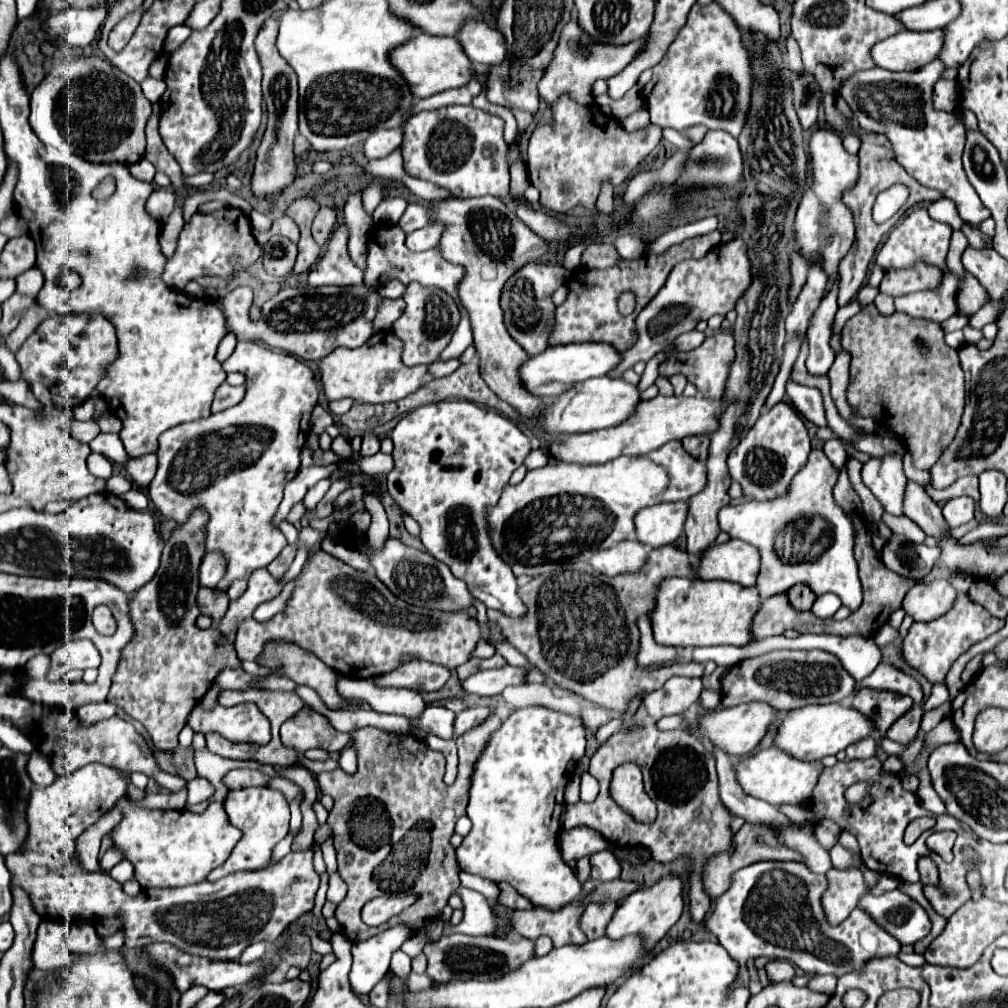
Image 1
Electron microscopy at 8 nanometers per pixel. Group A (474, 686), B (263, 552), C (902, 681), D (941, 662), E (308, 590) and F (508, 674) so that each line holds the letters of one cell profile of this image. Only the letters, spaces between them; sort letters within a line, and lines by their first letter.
A F
B
C
D
E

